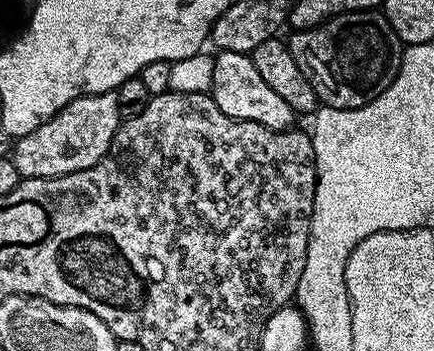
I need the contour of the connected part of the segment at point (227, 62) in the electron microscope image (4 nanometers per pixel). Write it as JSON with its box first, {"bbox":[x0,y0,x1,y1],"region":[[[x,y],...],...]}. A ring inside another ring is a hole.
{"bbox":[211,51,295,131],"region":[[[217,51],[213,60],[213,85],[211,98],[227,117],[239,121],[255,121],[272,131],[287,131],[294,126],[295,113],[279,93],[275,93],[263,81],[259,69],[255,69],[252,54],[243,51]]]}

